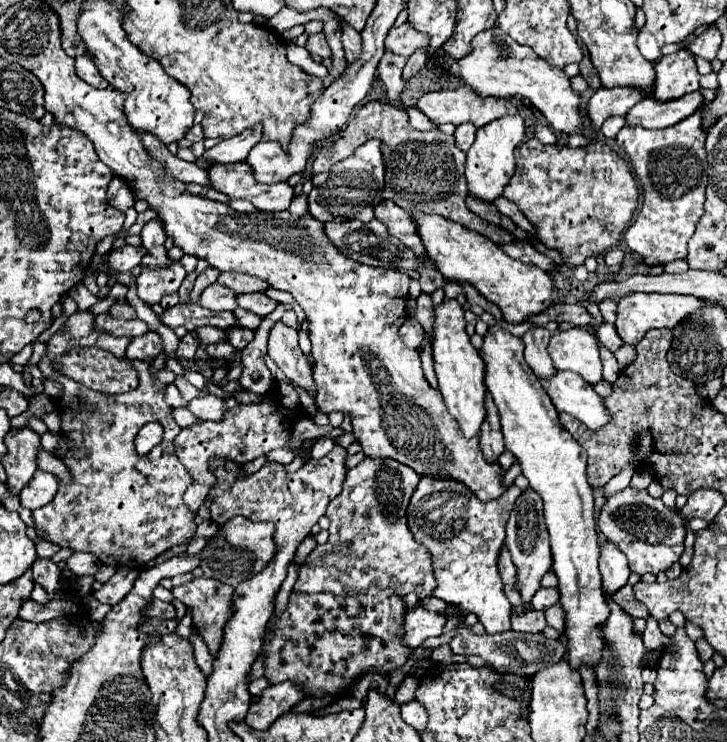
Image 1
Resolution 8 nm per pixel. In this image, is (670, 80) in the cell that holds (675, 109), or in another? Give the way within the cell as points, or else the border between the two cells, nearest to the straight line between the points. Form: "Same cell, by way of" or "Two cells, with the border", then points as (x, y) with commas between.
Two cells, with the border (653, 95), (654, 100), (658, 102), (669, 102), (670, 100), (677, 100), (690, 92), (699, 91)

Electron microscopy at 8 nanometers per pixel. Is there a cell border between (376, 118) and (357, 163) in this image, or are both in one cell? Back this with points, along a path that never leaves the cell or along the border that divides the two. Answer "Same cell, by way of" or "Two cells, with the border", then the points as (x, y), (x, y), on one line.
Two cells, with the border (338, 162), (354, 154), (354, 150), (357, 150), (358, 146), (364, 144), (364, 142), (378, 139), (381, 142), (385, 170)

